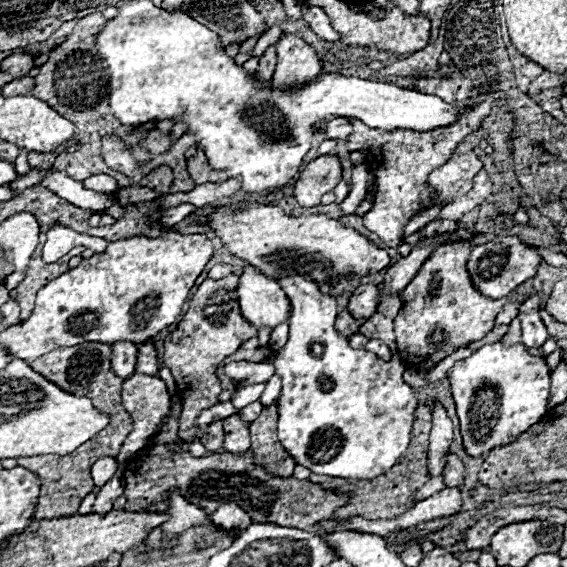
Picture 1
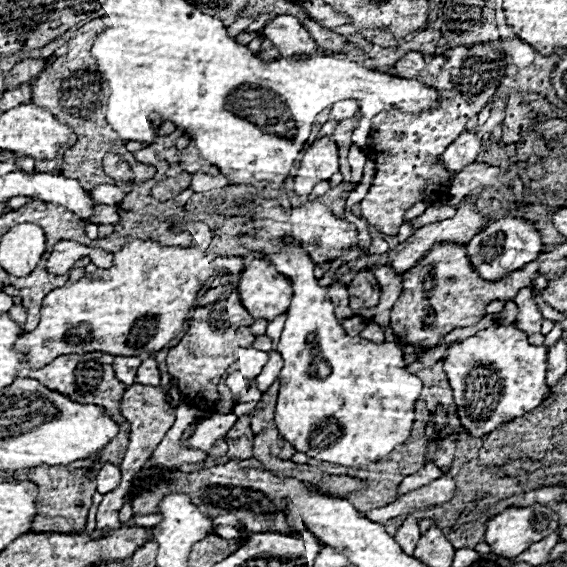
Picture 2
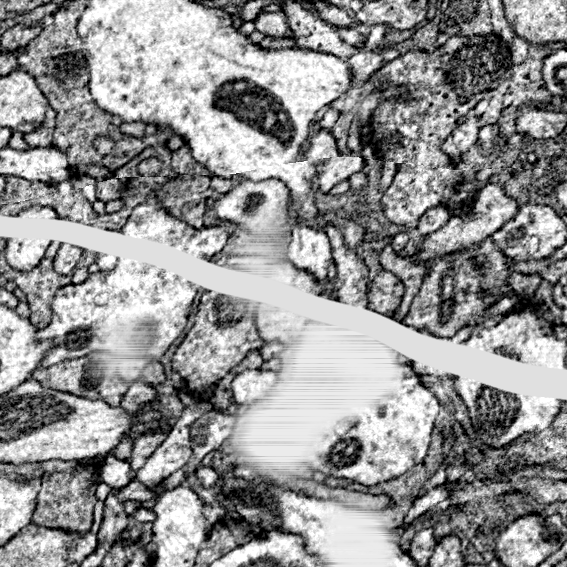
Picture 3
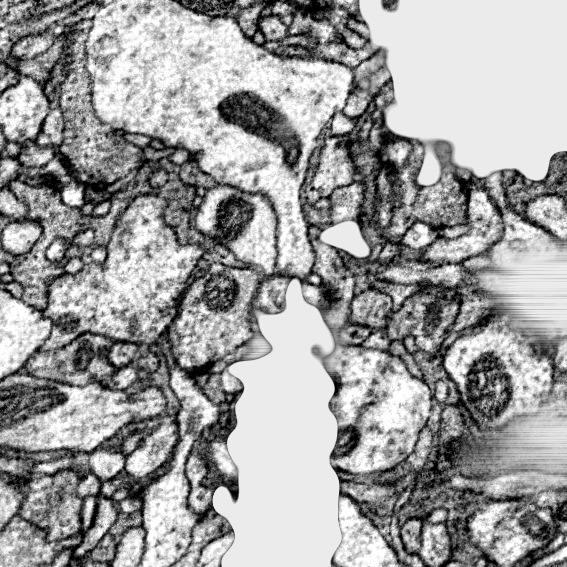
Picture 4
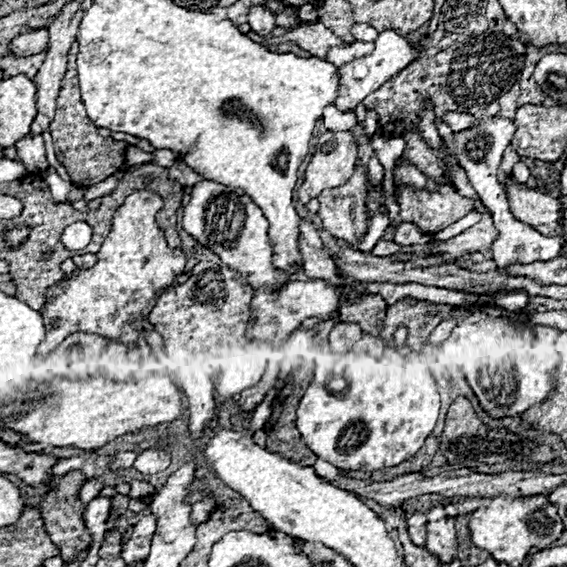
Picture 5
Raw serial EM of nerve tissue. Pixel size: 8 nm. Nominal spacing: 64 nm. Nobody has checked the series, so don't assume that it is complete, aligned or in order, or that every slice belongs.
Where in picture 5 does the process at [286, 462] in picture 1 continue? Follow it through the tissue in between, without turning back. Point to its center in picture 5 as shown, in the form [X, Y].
[282, 437]

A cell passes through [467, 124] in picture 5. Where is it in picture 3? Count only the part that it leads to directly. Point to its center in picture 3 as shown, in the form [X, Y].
[463, 139]

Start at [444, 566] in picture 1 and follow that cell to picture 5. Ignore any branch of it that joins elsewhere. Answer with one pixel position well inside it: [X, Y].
[442, 542]

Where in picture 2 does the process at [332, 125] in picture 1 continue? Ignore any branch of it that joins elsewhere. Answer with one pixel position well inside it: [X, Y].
[341, 111]

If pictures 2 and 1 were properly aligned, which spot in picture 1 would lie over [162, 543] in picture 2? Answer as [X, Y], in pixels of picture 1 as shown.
[158, 531]

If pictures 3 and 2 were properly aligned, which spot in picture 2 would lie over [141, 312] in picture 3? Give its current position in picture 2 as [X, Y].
[137, 311]

